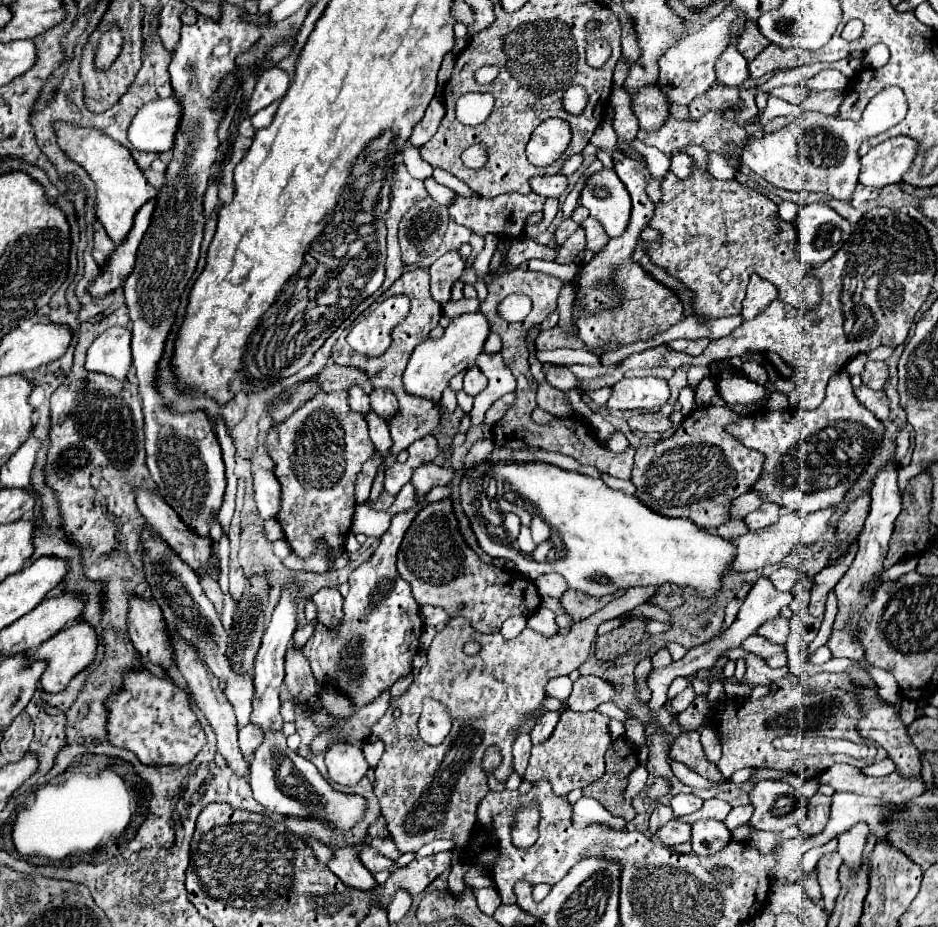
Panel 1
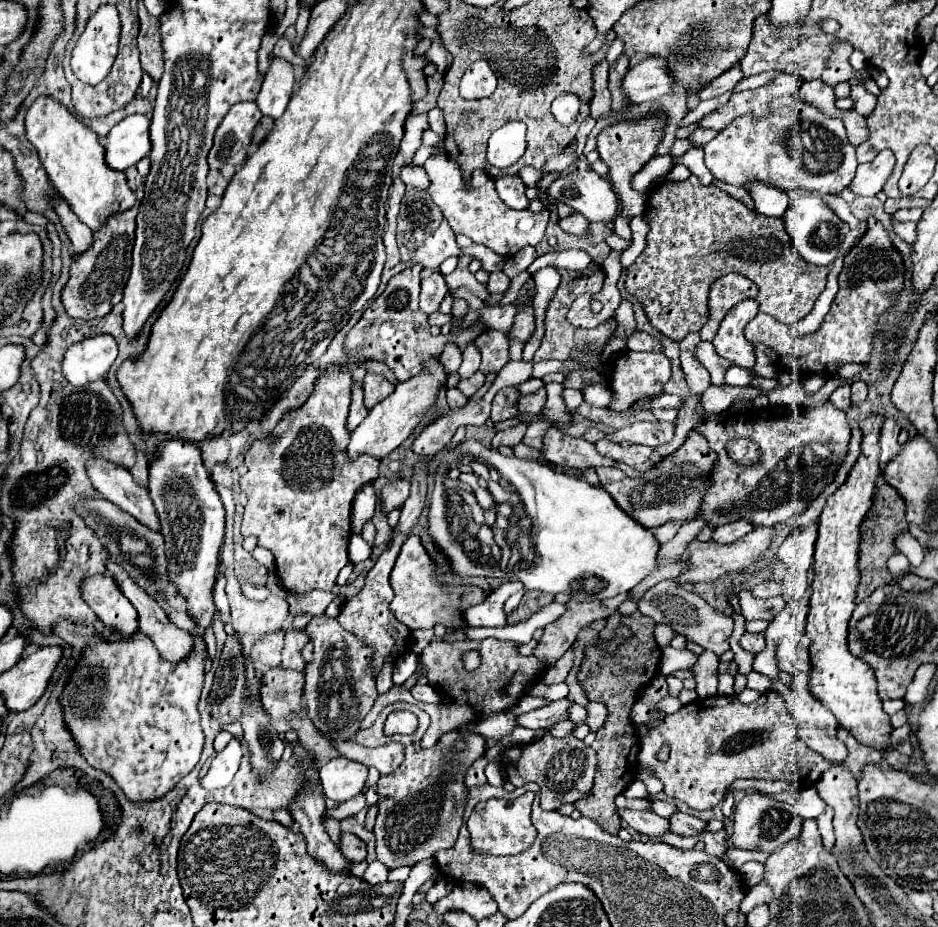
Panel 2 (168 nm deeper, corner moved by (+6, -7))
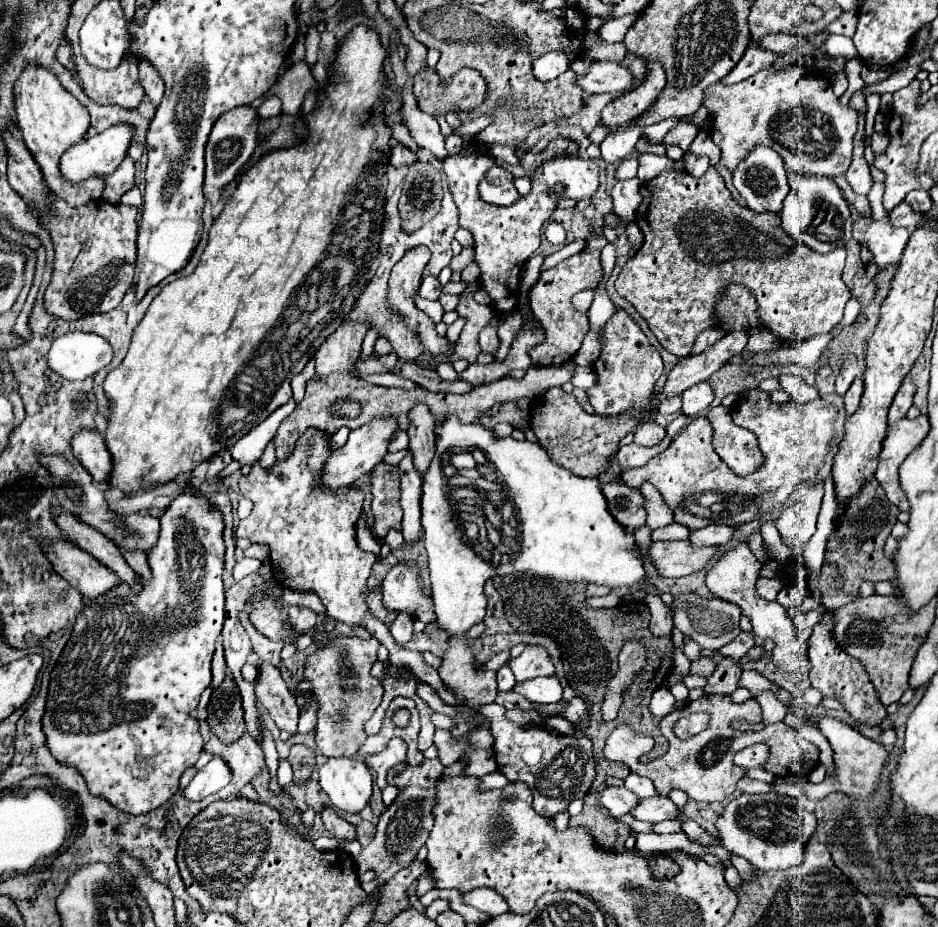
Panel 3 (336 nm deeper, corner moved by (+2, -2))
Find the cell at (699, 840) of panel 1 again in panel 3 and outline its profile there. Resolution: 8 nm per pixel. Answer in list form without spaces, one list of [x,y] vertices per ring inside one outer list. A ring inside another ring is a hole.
[[[651,796],[651,798],[639,798],[637,806],[631,810],[631,816],[645,822],[661,822],[661,820],[673,820],[677,814],[677,806],[663,796]]]

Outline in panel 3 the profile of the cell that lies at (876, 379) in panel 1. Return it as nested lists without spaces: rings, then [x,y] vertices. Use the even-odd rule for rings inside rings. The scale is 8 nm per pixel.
[[[855,378],[853,384],[851,384],[851,388],[847,390],[847,394],[843,396],[843,400],[845,400],[845,412],[847,412],[849,416],[859,408],[861,394],[863,394],[863,380],[861,380],[861,378]]]

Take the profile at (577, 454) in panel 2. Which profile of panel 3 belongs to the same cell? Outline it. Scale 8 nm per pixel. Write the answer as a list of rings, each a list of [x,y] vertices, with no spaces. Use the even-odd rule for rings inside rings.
[[[753,388],[741,394],[739,402],[731,410],[731,416],[737,426],[747,428],[757,436],[759,450],[765,460],[763,466],[753,474],[735,476],[735,472],[729,466],[725,466],[725,462],[717,456],[717,452],[711,446],[713,428],[709,420],[707,417],[698,417],[683,428],[683,432],[669,444],[665,452],[653,456],[649,464],[627,470],[623,474],[623,482],[635,490],[639,490],[643,482],[653,484],[661,492],[663,502],[673,510],[675,522],[687,526],[689,530],[697,530],[709,524],[737,526],[751,522],[755,518],[761,518],[763,512],[781,506],[791,496],[791,492],[795,492],[801,478],[805,480],[817,474],[817,470],[823,466],[825,454],[829,452],[829,440],[833,434],[833,420],[837,416],[837,410],[821,398],[803,408],[797,404],[773,404],[769,400],[769,392]],[[705,490],[729,496],[731,512],[723,514],[721,520],[715,520],[697,518],[683,508],[683,502],[687,498],[697,496]]]

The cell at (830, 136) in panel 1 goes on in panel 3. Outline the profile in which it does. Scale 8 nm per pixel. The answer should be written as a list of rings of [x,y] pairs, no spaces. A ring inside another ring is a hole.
[[[771,64],[739,84],[711,84],[705,88],[703,106],[709,112],[711,138],[721,148],[721,164],[729,170],[737,168],[741,156],[753,144],[773,148],[783,158],[787,170],[835,178],[849,168],[857,112],[839,104],[825,74],[811,74],[801,64],[791,64],[781,70]],[[809,134],[823,136],[813,138]]]

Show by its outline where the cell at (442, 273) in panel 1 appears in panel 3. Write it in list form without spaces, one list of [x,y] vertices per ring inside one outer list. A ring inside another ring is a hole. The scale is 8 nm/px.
[[[425,276],[423,282],[421,282],[421,288],[419,288],[419,294],[421,298],[427,298],[427,300],[437,300],[439,294],[441,294],[441,286],[439,286],[439,280],[435,276]]]

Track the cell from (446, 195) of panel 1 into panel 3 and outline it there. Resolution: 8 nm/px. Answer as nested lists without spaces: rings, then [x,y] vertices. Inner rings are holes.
[[[391,140],[391,156],[389,156],[389,164],[395,166],[395,168],[401,168],[401,166],[411,166],[413,162],[417,162],[415,152],[411,152],[411,150],[405,148],[403,144]]]

